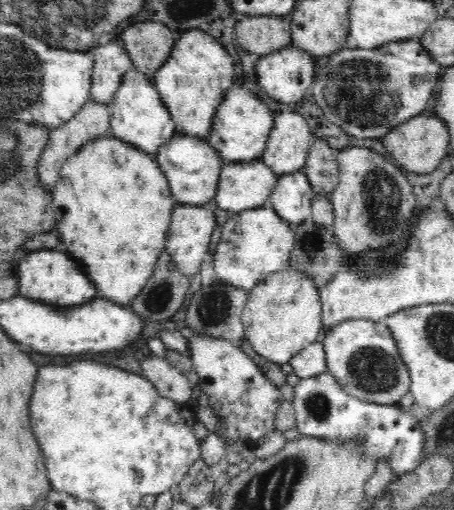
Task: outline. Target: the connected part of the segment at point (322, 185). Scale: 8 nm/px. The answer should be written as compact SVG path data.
M315 138L308 149L306 164L303 166L305 176L315 194L328 196L339 183L339 166L336 153L326 141Z

